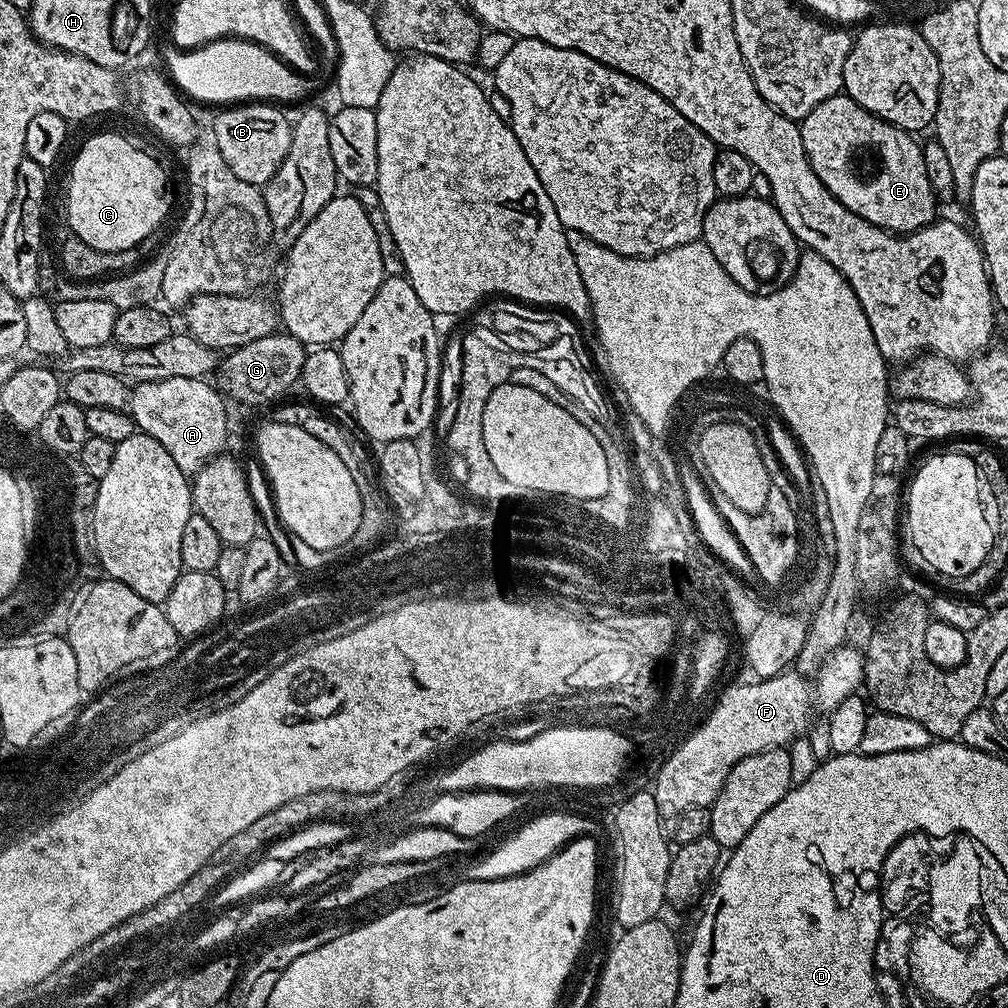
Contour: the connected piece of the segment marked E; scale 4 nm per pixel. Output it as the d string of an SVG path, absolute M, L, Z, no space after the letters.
M846 94L832 96L822 102L817 108L810 110L810 114L805 120L799 121L799 125L800 137L814 174L822 178L826 190L830 190L830 194L834 194L834 198L838 198L838 202L842 202L846 210L858 214L858 218L866 218L866 222L874 226L897 234L917 232L937 219L938 201L932 193L930 180L926 178L921 145L915 144L912 141L915 139L903 128L895 128L885 120L879 120Z

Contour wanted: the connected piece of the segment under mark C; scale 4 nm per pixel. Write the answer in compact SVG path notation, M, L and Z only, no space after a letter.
M104 132L101 136L92 136L80 148L80 153L76 156L76 161L72 164L72 177L68 180L68 224L71 235L82 238L82 242L86 242L90 246L94 246L94 250L106 250L113 252L114 250L126 250L127 248L135 248L143 245L144 239L159 226L168 216L168 180L164 177L164 168L151 156L148 152L143 152L140 148L135 148L130 141L124 136L115 136L112 132Z

